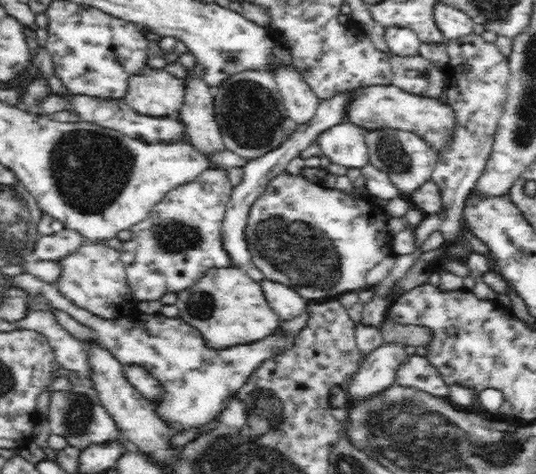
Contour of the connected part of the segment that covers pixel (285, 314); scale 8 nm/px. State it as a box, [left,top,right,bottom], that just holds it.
[260,279,309,321]

